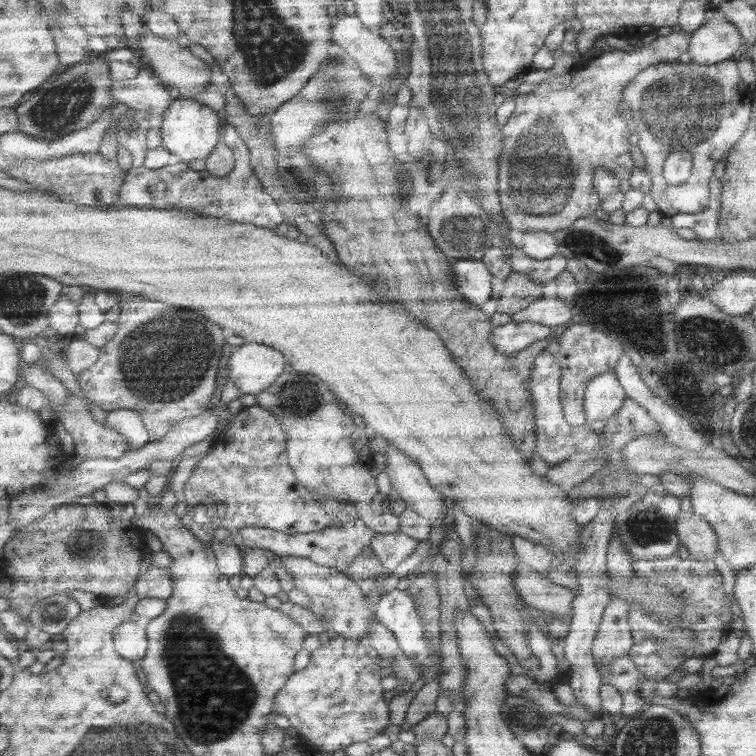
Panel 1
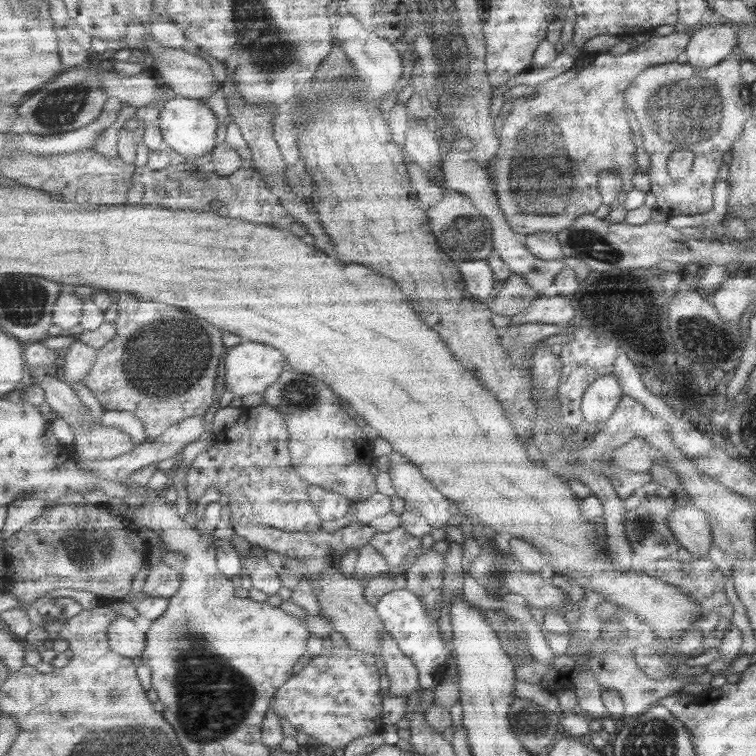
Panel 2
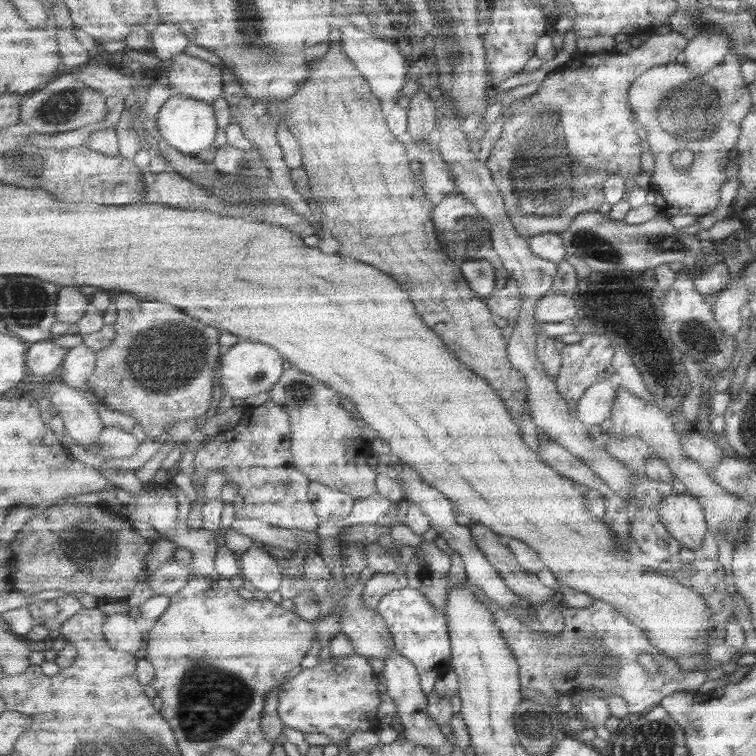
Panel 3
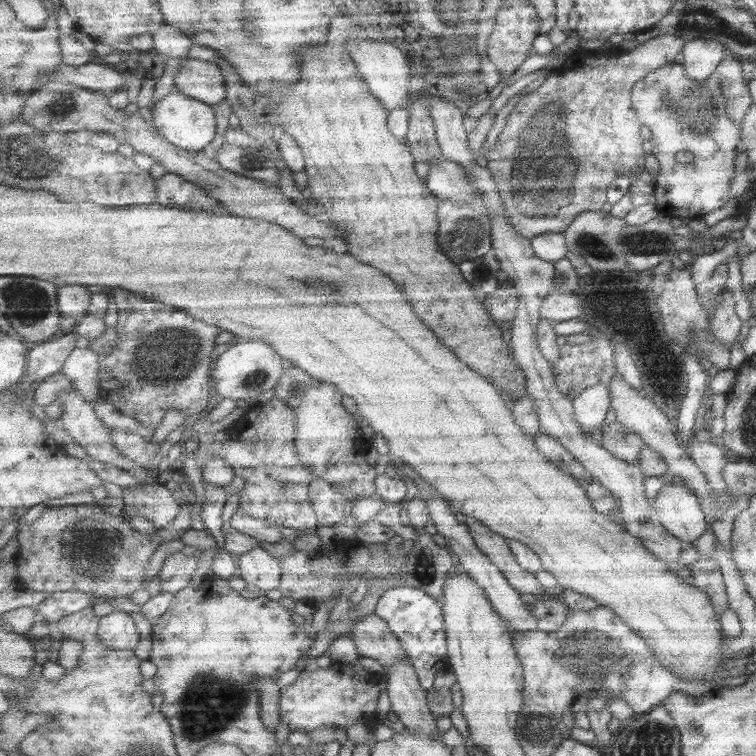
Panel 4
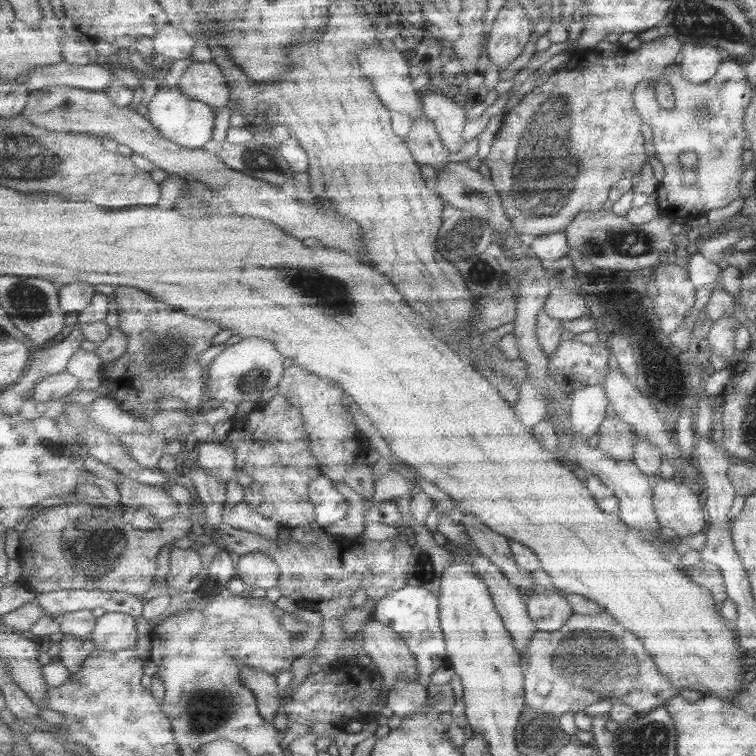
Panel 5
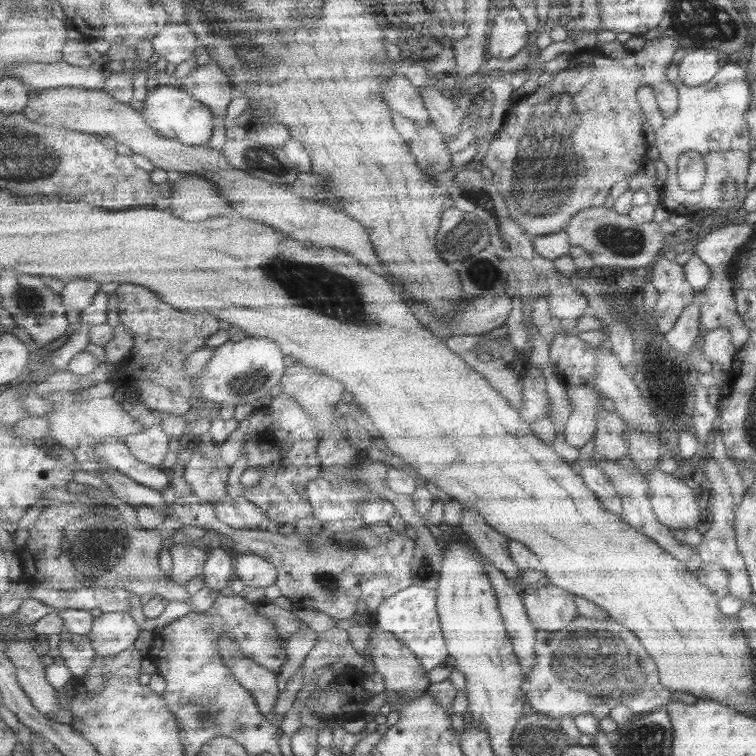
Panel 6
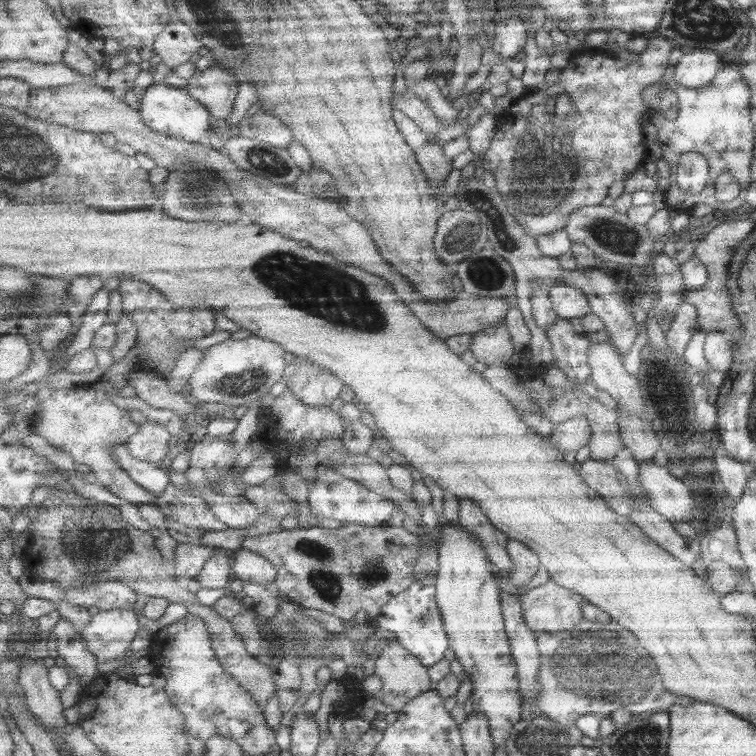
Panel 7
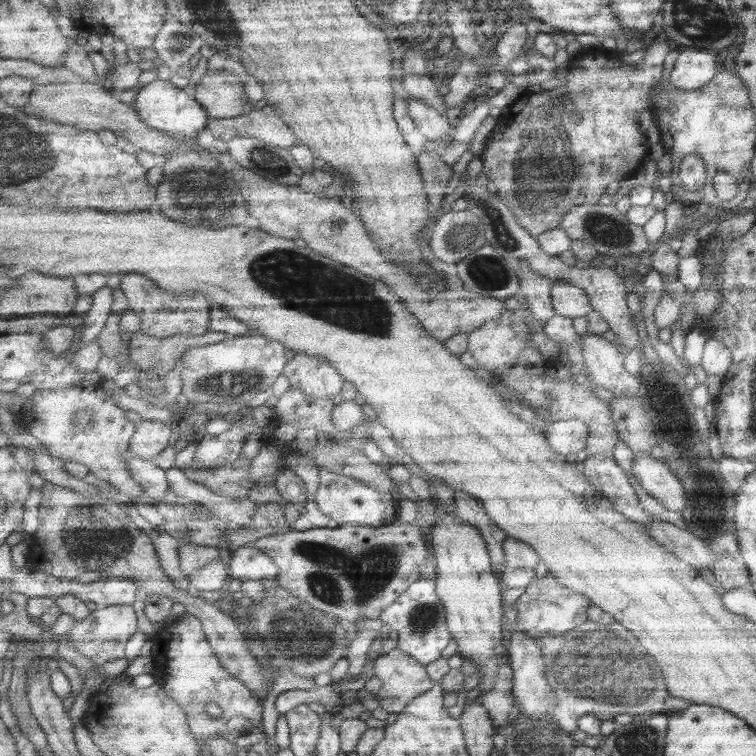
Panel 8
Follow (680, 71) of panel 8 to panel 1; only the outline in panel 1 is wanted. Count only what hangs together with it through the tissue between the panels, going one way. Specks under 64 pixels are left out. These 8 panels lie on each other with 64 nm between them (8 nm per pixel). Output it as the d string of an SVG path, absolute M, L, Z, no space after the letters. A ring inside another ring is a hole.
M711 14L689 38L689 56L695 66L715 66L729 60L729 56L743 48L745 40L739 36L737 26L721 16Z

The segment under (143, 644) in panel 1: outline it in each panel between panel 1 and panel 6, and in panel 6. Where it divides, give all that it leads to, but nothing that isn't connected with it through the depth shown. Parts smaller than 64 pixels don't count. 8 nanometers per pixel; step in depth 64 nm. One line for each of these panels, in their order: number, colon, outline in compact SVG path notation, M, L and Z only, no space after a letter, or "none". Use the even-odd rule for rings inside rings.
2: M121 614L109 626L109 644L119 656L139 662L147 648L147 634L139 632L137 624L133 622L133 616Z
3: M113 614L113 616L107 616L105 620L105 640L109 640L109 648L135 656L143 644L143 632L139 632L137 622L129 614Z
4: M111 612L99 620L97 638L109 650L135 650L139 632L133 618L125 612Z
5: M105 614L97 618L97 630L93 630L93 644L101 652L121 652L137 646L139 632L133 616Z
6: M115 612L115 614L103 614L93 620L93 630L89 632L89 640L97 656L113 658L133 648L139 634L141 628L131 614Z

